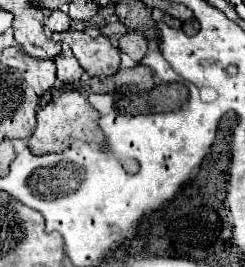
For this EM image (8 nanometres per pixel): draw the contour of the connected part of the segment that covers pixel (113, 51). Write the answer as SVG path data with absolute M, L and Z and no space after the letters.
M63 31L53 33L53 39L59 43L65 43L71 47L73 55L81 63L81 67L91 75L105 79L109 75L115 75L119 69L119 55L121 51L109 43L105 35L89 37L83 31Z

